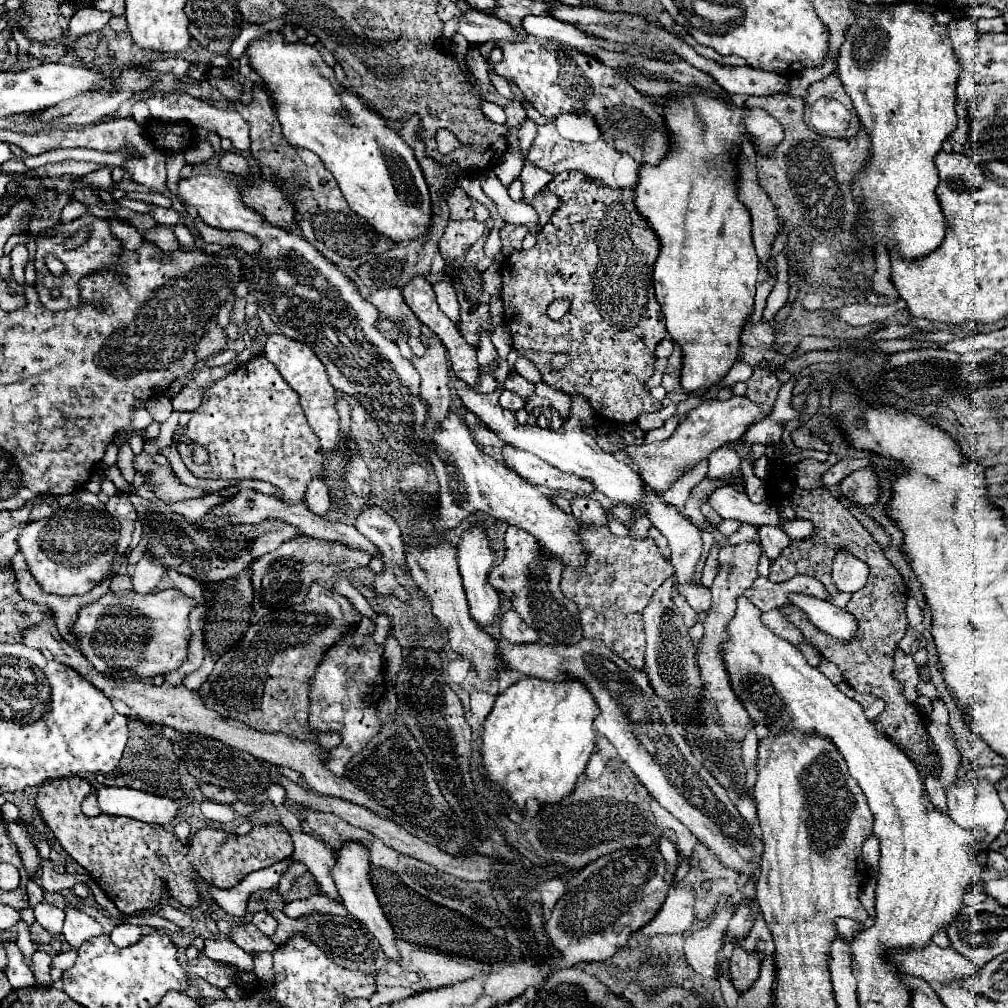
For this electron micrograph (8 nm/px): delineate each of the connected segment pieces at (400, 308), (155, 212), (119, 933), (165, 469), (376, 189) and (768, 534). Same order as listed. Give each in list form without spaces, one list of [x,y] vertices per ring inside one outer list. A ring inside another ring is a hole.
[[[379,288],[369,292],[369,302],[379,308],[377,330],[397,342],[401,336],[419,338],[421,336],[421,320],[413,316],[411,308],[401,298],[399,288]]]
[[[149,204],[149,214],[159,222],[159,224],[167,224],[167,226],[175,226],[179,222],[179,214],[171,208],[161,208],[155,204]]]
[[[117,924],[111,932],[111,940],[115,942],[115,946],[127,946],[127,944],[135,944],[141,938],[141,928],[133,926],[133,924]]]
[[[141,452],[139,456],[135,456],[135,470],[145,474],[145,478],[151,474],[153,492],[161,500],[185,500],[185,498],[205,498],[207,496],[205,490],[183,484],[175,476],[169,460],[163,454],[149,456],[149,454]]]
[[[273,32],[261,40],[253,40],[247,48],[247,54],[251,60],[251,68],[263,78],[265,86],[271,90],[283,136],[291,146],[307,148],[323,160],[325,168],[335,176],[349,208],[355,214],[363,216],[379,234],[391,238],[393,242],[405,242],[425,236],[433,218],[431,194],[413,150],[391,128],[385,126],[375,110],[371,110],[365,102],[361,102],[357,94],[345,90],[335,80],[333,68],[329,68],[321,60],[319,52],[313,46],[301,42],[285,44],[281,34]],[[335,110],[345,110],[345,114],[351,118],[351,124],[347,124],[347,118],[339,118]]]
[[[763,526],[763,552],[771,560],[777,560],[777,556],[783,552],[783,548],[789,546],[789,538],[781,528],[775,526]]]

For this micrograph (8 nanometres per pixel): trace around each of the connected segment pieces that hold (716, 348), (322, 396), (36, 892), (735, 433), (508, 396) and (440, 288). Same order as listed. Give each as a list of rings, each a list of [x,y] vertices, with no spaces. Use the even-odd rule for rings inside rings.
[[[699,88],[679,92],[675,104],[663,104],[663,112],[675,144],[669,156],[661,160],[657,168],[647,164],[641,166],[641,178],[635,186],[635,206],[639,214],[649,220],[651,228],[661,240],[661,254],[653,270],[653,286],[665,316],[667,332],[683,352],[683,368],[679,378],[681,388],[701,394],[713,386],[719,386],[735,364],[741,346],[739,336],[755,306],[759,258],[751,238],[751,216],[735,194],[733,178],[737,172],[733,172],[733,154],[741,148],[743,138],[757,142],[761,152],[773,152],[779,140],[783,140],[783,128],[773,116],[759,108],[735,108],[733,104],[719,100],[717,96],[709,96]]]
[[[271,334],[267,336],[267,344],[263,354],[269,362],[273,362],[279,370],[279,374],[285,378],[285,382],[299,394],[301,408],[305,412],[305,418],[311,426],[311,430],[317,434],[323,452],[329,452],[337,446],[337,434],[339,434],[339,412],[337,412],[337,390],[329,384],[329,376],[325,372],[325,366],[321,360],[313,354],[313,350],[297,340],[291,340],[283,334]]]
[[[29,880],[29,882],[27,882],[27,894],[29,894],[29,902],[31,902],[31,906],[35,906],[37,902],[41,902],[41,898],[43,898],[43,890],[41,890],[41,886],[37,884],[37,880]]]
[[[731,396],[729,400],[707,400],[687,414],[683,422],[675,428],[671,438],[641,446],[629,446],[633,458],[633,468],[641,474],[643,482],[657,492],[665,492],[687,468],[693,468],[701,458],[707,458],[713,450],[721,448],[727,442],[739,440],[745,430],[761,418],[761,408],[753,404],[747,396]]]
[[[503,390],[503,392],[501,392],[501,396],[499,396],[499,404],[501,404],[503,408],[507,408],[507,410],[513,410],[513,412],[525,406],[523,398],[521,398],[521,396],[515,396],[515,394],[509,392],[509,390]]]
[[[439,282],[433,286],[435,296],[437,296],[437,304],[439,308],[459,326],[459,302],[457,302],[457,294],[453,290],[453,286],[449,282]]]

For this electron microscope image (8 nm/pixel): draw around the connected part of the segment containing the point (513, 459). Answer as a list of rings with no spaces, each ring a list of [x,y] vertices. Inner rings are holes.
[[[503,446],[503,460],[507,464],[507,468],[511,468],[513,472],[517,472],[523,480],[527,480],[533,486],[545,486],[545,488],[565,488],[571,490],[575,494],[589,494],[593,492],[593,488],[589,486],[589,482],[579,480],[577,476],[569,476],[553,466],[549,466],[547,462],[543,462],[541,458],[519,450],[519,448],[511,448],[511,446]]]

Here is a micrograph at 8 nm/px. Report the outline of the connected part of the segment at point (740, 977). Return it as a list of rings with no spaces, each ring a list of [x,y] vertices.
[[[735,942],[733,952],[731,952],[731,976],[733,976],[733,986],[743,992],[747,990],[757,978],[761,970],[761,958],[757,952],[749,954],[741,942]]]

